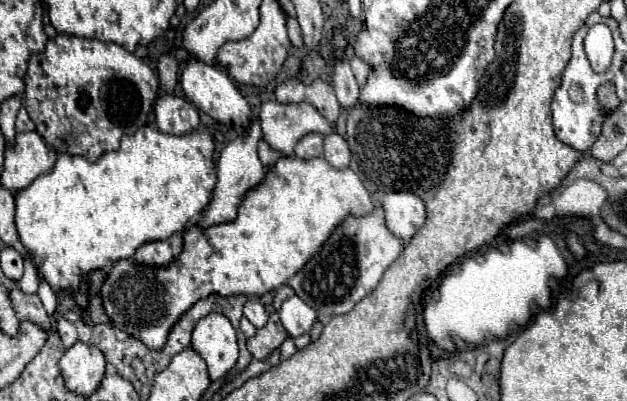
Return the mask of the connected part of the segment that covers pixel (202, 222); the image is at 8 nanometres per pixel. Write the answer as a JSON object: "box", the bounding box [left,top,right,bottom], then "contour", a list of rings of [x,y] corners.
{"box":[194,120,266,228],"contour":[[[254,120],[248,130],[244,130],[238,138],[234,138],[232,142],[228,142],[224,146],[224,150],[220,152],[220,158],[218,158],[218,184],[214,188],[214,196],[212,196],[208,208],[194,222],[198,228],[210,228],[216,224],[232,222],[238,216],[238,208],[240,208],[246,192],[256,188],[264,180],[266,170],[256,154],[256,144],[260,138],[262,138],[262,130],[260,130],[258,120]]]}

